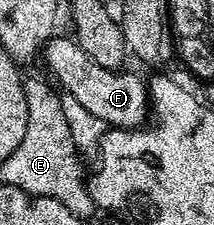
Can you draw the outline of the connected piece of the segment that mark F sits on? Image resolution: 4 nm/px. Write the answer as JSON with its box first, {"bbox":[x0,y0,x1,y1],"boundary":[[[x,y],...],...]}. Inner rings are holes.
{"bbox":[43,37,151,129],"boundary":[[[54,37],[43,48],[43,60],[51,74],[57,78],[56,86],[64,93],[71,94],[95,117],[99,117],[113,129],[136,129],[151,115],[151,100],[146,80],[132,75],[129,69],[108,71],[103,65],[95,65],[83,53],[76,38]]]}

